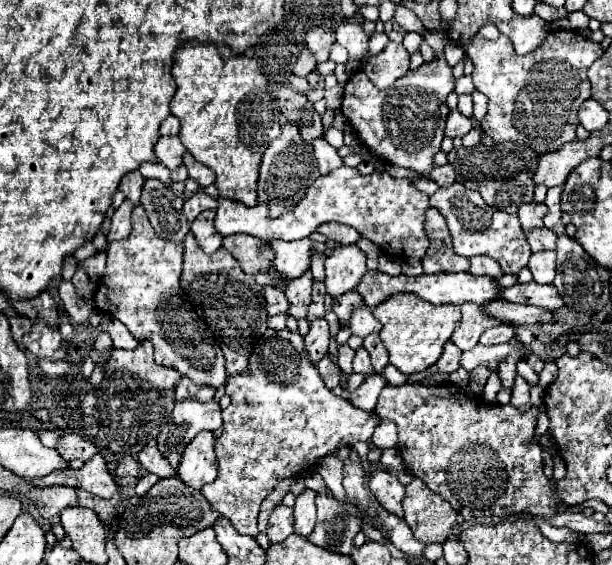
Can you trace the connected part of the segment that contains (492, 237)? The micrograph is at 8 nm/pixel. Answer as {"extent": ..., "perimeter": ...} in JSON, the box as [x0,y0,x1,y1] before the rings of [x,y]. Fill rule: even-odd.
{"extent":[430,182,532,274],"perimeter":[[[454,182],[452,186],[442,186],[430,196],[430,206],[440,210],[440,214],[446,218],[448,230],[454,240],[454,252],[466,258],[472,258],[476,254],[488,254],[492,256],[506,274],[518,274],[520,268],[528,264],[528,258],[532,250],[528,248],[526,238],[520,232],[520,222],[516,214],[498,212],[492,206],[488,206],[480,194],[474,190],[464,188],[464,184]]]}

